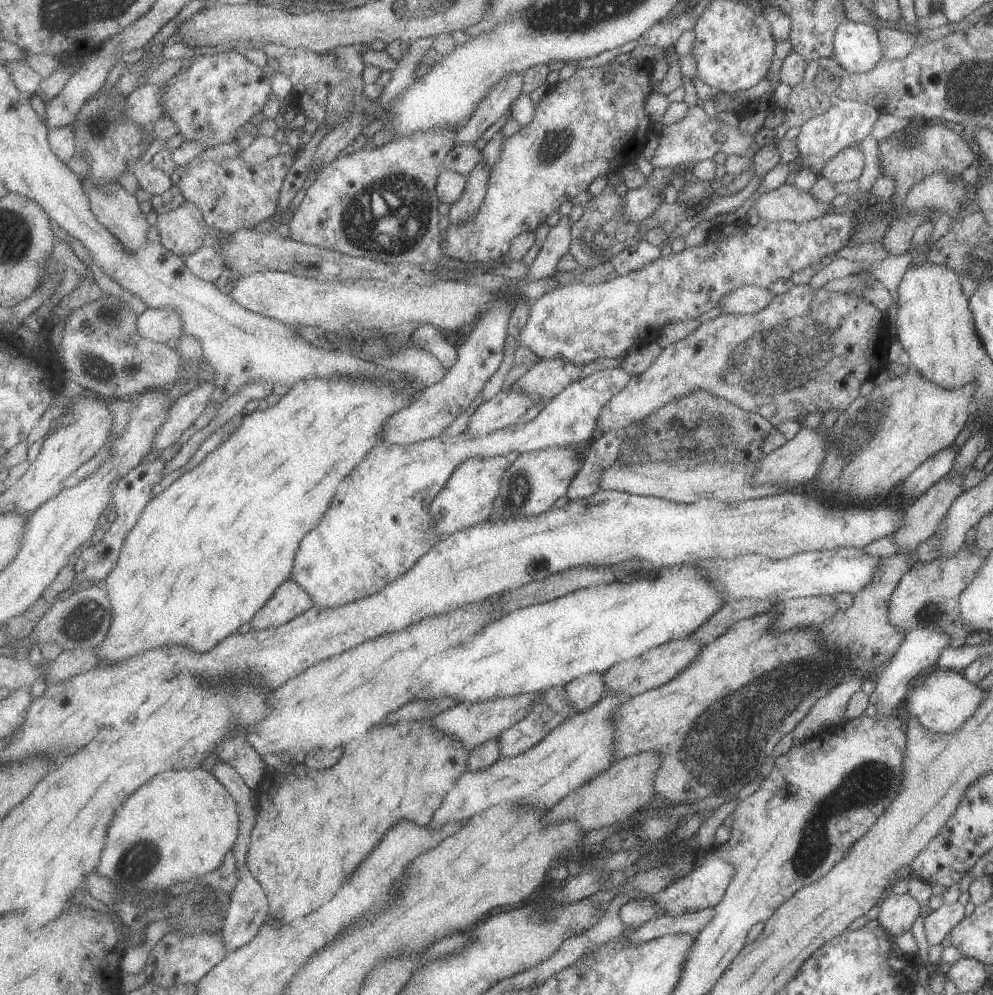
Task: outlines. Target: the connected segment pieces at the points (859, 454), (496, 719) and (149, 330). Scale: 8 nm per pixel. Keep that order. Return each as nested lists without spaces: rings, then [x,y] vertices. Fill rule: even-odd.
[[[912,368],[892,379],[880,376],[873,389],[867,395],[859,395],[852,400],[827,430],[827,452],[817,476],[814,476],[815,488],[824,496],[835,499],[844,496],[859,503],[878,501],[880,496],[885,496],[895,484],[904,481],[924,460],[953,443],[972,414],[973,388],[975,386],[969,382],[959,388],[939,388]]]
[[[531,692],[527,694],[519,694],[519,696],[503,696],[503,698],[491,698],[491,700],[483,700],[483,702],[461,702],[456,703],[449,710],[439,713],[431,722],[437,730],[445,732],[447,736],[453,736],[455,740],[461,740],[461,744],[465,744],[465,748],[475,750],[477,746],[485,744],[487,740],[500,738],[500,736],[509,728],[513,728],[515,724],[525,720],[525,716],[529,716],[529,712],[533,710],[533,704],[537,702],[537,698],[543,694],[542,692]]]
[[[147,308],[136,320],[139,334],[159,343],[180,340],[185,324],[179,314],[177,308]]]

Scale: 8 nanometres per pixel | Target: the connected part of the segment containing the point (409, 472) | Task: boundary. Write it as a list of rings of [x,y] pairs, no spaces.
[[[616,367],[577,379],[577,382],[567,386],[561,394],[548,400],[547,405],[534,419],[525,424],[515,424],[492,432],[489,436],[469,436],[469,432],[462,432],[458,435],[441,435],[410,445],[387,442],[379,444],[373,452],[369,452],[361,466],[341,484],[337,498],[333,500],[333,508],[325,514],[325,520],[321,520],[321,524],[313,532],[309,532],[309,536],[305,536],[305,540],[301,542],[292,579],[301,588],[305,588],[305,592],[310,594],[319,608],[337,608],[383,592],[385,586],[407,574],[420,558],[441,542],[437,522],[432,516],[432,504],[447,486],[451,475],[465,460],[475,456],[507,456],[513,450],[528,453],[549,447],[576,446],[581,442],[589,442],[596,435],[595,422],[599,410],[627,386],[629,378],[630,374],[624,372],[621,367]]]

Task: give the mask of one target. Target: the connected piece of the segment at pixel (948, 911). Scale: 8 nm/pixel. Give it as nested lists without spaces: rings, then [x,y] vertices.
[[[956,901],[953,904],[942,903],[937,910],[929,911],[922,921],[928,946],[939,944],[947,932],[968,913],[968,909]]]

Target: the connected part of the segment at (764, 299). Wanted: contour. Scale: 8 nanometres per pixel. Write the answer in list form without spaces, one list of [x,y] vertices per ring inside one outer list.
[[[755,285],[737,288],[733,292],[727,292],[721,300],[719,306],[726,313],[747,314],[759,312],[771,302],[773,294],[767,288],[761,288]]]

